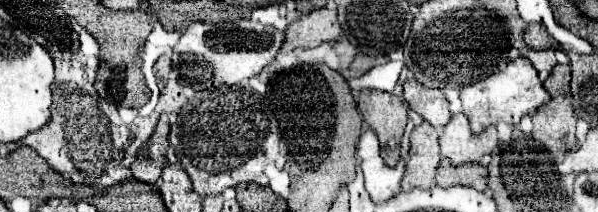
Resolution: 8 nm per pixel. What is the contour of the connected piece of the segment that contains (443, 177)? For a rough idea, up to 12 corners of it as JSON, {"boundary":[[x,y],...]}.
{"boundary":[[441,161],[437,185],[487,187],[487,169],[479,163]]}

